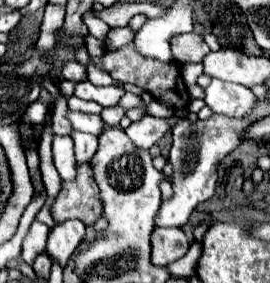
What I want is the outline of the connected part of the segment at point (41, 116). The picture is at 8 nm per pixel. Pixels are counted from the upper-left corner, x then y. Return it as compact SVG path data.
M37 100L27 107L23 119L31 124L40 124L44 121L47 110L47 106Z

